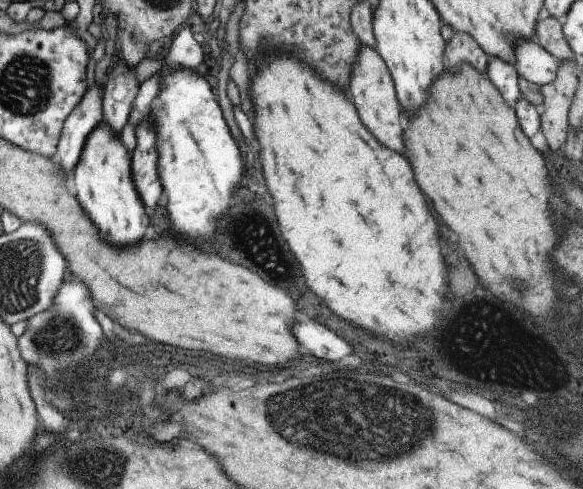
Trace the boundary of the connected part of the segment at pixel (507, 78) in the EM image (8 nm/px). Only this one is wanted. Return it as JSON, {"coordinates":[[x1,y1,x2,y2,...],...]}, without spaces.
{"coordinates":[[492,55,488,56,487,60,488,63,486,63,486,69,483,73,490,80,490,83,498,89,500,97,513,108,520,96,515,67,504,63,498,57,492,57]]}

